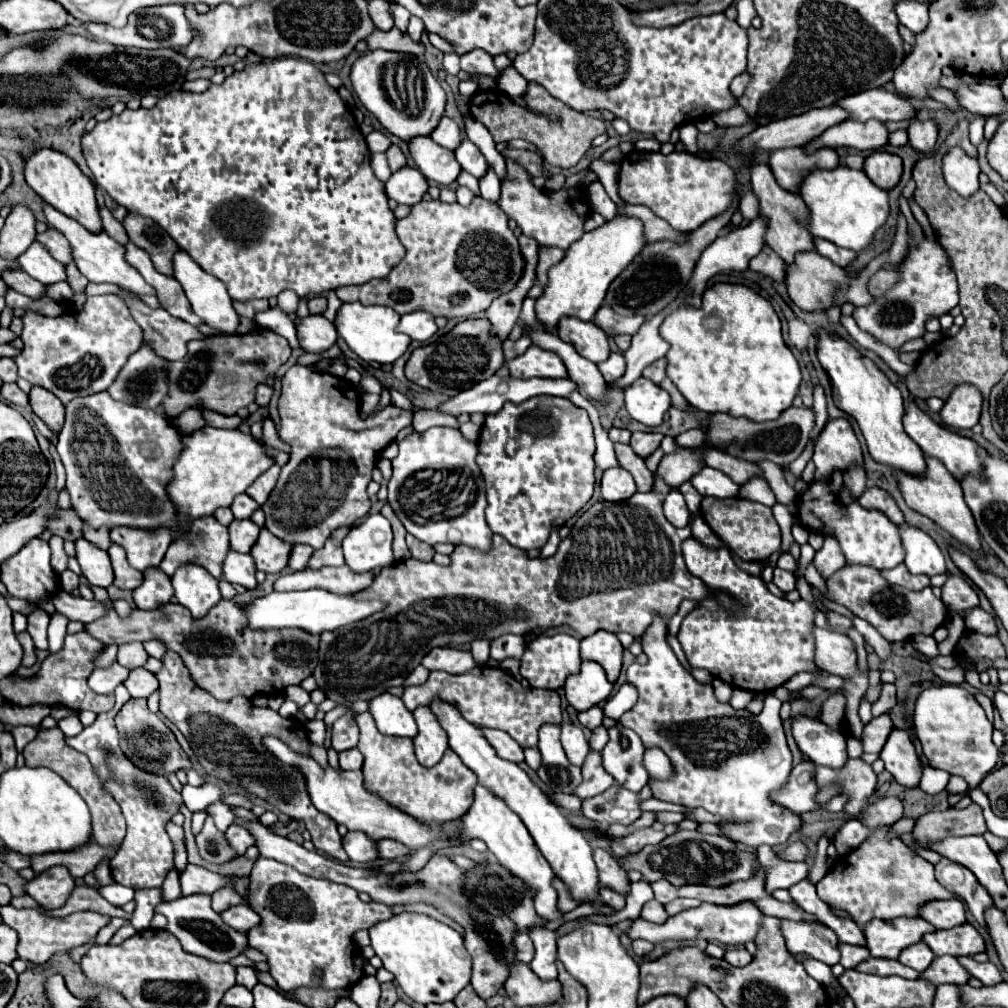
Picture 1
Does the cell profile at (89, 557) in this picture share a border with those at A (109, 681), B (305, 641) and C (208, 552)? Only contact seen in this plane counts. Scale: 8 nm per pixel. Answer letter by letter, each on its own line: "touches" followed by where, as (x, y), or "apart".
A: apart
B: touches (90, 583)
C: apart

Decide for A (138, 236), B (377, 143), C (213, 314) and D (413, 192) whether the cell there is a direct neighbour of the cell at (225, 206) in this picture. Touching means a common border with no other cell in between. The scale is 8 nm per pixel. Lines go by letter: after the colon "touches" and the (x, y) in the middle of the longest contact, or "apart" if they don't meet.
A: touches (157, 223)
B: touches (367, 145)
C: touches (208, 272)
D: touches (385, 190)

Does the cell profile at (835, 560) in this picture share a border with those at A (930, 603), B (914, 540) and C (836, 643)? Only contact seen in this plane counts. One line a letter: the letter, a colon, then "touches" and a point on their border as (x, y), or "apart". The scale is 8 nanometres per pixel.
A: touches (835, 571)
B: apart
C: apart

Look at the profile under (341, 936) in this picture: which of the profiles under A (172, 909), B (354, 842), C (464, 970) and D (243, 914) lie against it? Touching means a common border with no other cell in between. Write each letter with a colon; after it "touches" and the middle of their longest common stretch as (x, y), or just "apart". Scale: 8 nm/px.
A: touches (248, 939)
B: apart
C: touches (381, 922)
D: touches (256, 913)

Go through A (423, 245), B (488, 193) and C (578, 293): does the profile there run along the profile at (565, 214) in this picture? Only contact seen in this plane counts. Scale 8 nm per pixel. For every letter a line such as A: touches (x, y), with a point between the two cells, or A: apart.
A: touches (502, 210)
B: touches (500, 192)
C: touches (574, 242)

